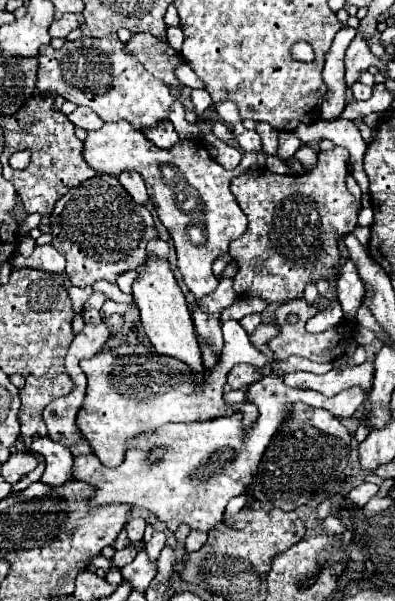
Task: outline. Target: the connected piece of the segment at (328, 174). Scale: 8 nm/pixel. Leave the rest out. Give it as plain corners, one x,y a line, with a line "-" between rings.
336,146
328,152
320,152
316,168
306,174
274,174
266,168
258,168
232,178
230,190
242,212
248,216
246,232
238,240
230,242
230,256
238,264
238,274
234,276
234,290
238,296
262,298
268,304
284,302
300,298
308,284
316,284
320,278
328,280
332,276
332,270
340,262
338,242
356,228
358,218
354,196
346,190
348,156
346,148

